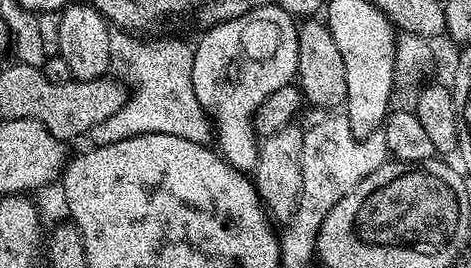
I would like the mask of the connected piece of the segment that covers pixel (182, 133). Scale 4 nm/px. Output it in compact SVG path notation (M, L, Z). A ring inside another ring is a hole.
M113 30L110 34L109 70L132 92L117 113L91 128L91 142L97 146L111 145L137 134L159 133L208 145L213 138L213 125L193 91L194 47L181 40L149 42L134 36L134 33L127 30Z

